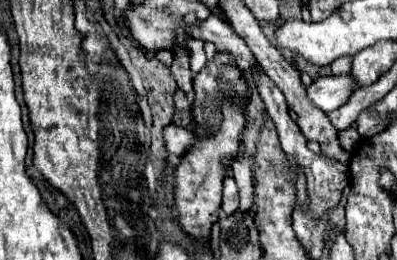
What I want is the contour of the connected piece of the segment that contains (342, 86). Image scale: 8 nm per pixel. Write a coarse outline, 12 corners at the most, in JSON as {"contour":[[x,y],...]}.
{"contour":[[350,75],[320,77],[306,93],[328,113],[358,87]]}

